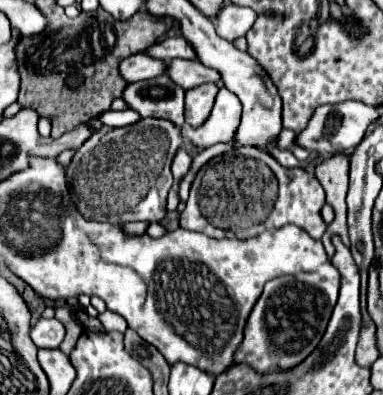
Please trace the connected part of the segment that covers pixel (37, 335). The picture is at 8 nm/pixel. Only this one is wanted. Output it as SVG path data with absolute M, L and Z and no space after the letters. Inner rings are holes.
M40 318L38 324L32 328L30 336L38 348L58 348L60 342L64 340L64 326L56 318L52 320Z

